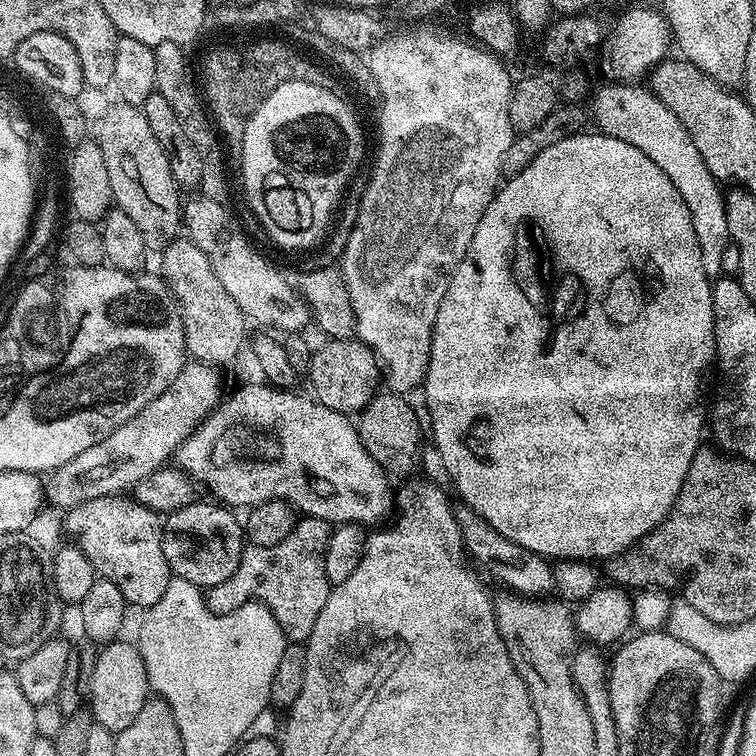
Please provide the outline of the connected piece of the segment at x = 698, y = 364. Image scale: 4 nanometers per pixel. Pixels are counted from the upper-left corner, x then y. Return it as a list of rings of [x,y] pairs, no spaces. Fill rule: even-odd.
[[[588,135],[567,136],[562,138],[562,142],[554,142],[554,146],[542,150],[542,154],[538,154],[538,158],[530,162],[530,166],[526,166],[516,176],[507,177],[496,189],[496,196],[490,202],[490,206],[486,206],[486,214],[482,214],[482,222],[478,222],[478,230],[474,230],[474,238],[470,238],[470,246],[462,262],[458,262],[458,266],[452,272],[448,289],[442,298],[442,306],[438,306],[438,318],[434,322],[434,334],[430,346],[430,362],[423,383],[432,423],[430,439],[436,443],[436,452],[440,455],[440,460],[444,463],[444,468],[448,471],[448,476],[452,479],[457,494],[464,499],[461,501],[467,507],[474,509],[486,522],[490,522],[490,526],[494,526],[498,534],[510,538],[510,542],[518,542],[518,546],[526,546],[526,550],[552,562],[565,560],[607,562],[613,556],[625,552],[627,548],[634,547],[643,536],[654,531],[668,517],[668,511],[672,509],[678,498],[678,490],[682,490],[682,482],[686,482],[690,462],[694,462],[694,454],[702,447],[700,439],[706,436],[706,408],[700,405],[700,383],[704,380],[704,371],[707,370],[708,364],[710,368],[716,354],[714,306],[712,305],[713,281],[702,268],[698,239],[694,234],[694,223],[691,221],[690,210],[687,209],[682,195],[670,182],[670,178],[666,176],[662,168],[638,150],[637,146],[620,141],[614,136]],[[506,268],[512,268],[512,282],[510,282],[510,276],[506,274]],[[526,304],[548,304],[548,308],[528,308],[528,316],[526,316]]]

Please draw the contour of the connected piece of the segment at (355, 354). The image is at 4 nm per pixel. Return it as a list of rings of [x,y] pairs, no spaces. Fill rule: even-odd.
[[[358,338],[350,340],[323,341],[325,344],[312,353],[312,363],[308,365],[307,379],[312,379],[311,391],[315,399],[335,412],[359,413],[377,395],[382,384],[382,369],[376,356]],[[377,387],[377,388],[376,388]],[[316,391],[316,392],[315,392]]]

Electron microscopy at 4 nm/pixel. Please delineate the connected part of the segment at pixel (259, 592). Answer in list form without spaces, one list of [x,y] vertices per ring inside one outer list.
[[[304,516],[297,519],[290,534],[286,534],[278,546],[248,544],[242,562],[238,562],[238,570],[234,570],[226,582],[218,582],[218,586],[207,589],[209,608],[219,615],[230,614],[238,607],[256,601],[273,612],[289,641],[307,642],[330,591],[326,578],[326,546],[332,530],[333,525],[322,518]]]

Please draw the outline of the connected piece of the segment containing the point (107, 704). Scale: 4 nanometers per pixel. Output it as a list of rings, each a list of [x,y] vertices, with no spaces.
[[[116,638],[99,649],[101,652],[92,664],[92,681],[89,684],[87,681],[86,684],[86,696],[90,704],[92,700],[90,711],[93,721],[115,733],[126,730],[126,726],[134,722],[138,710],[142,710],[142,706],[150,698],[146,663],[142,654],[131,639],[122,639]]]

